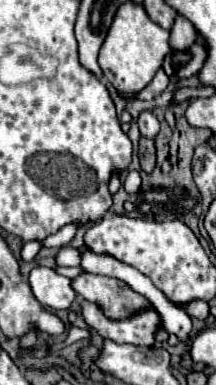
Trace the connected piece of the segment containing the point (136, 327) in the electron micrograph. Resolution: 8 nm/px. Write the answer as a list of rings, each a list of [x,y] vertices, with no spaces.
[[[84,301],[82,315],[90,329],[96,329],[106,339],[128,345],[154,345],[154,333],[160,325],[160,315],[154,309],[138,313],[134,319],[110,321],[94,303]]]

